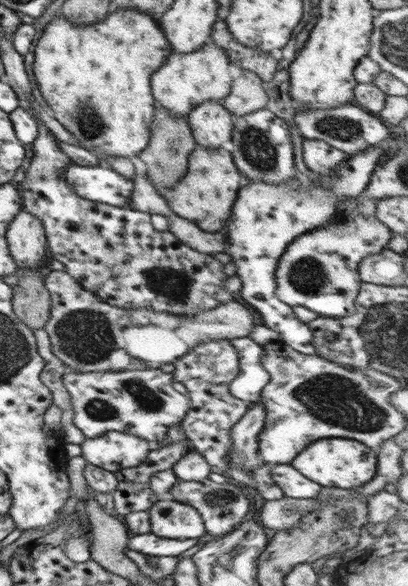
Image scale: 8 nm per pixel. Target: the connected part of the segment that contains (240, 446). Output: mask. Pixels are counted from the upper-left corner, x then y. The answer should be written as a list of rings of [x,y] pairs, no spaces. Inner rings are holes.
[[[263,403],[249,407],[247,413],[231,427],[231,466],[253,471],[263,461],[258,453],[258,436],[265,425],[267,412]]]

